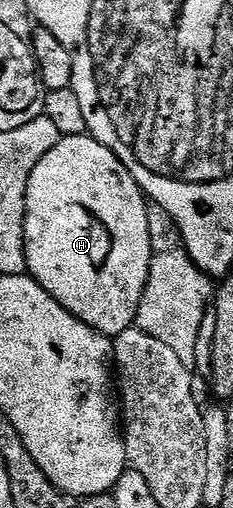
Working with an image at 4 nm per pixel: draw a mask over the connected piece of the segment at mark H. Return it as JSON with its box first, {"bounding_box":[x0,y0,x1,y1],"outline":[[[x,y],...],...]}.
{"bounding_box":[24,135,153,339],"outline":[[[91,135],[61,136],[60,142],[50,151],[46,151],[46,155],[42,155],[42,159],[38,163],[38,167],[34,167],[26,187],[24,250],[28,264],[27,276],[35,279],[63,309],[70,311],[70,315],[74,315],[79,321],[89,325],[96,333],[101,333],[109,339],[116,338],[122,331],[135,326],[139,300],[142,299],[143,289],[146,287],[147,275],[150,271],[153,252],[150,247],[148,206],[149,202],[146,200],[144,192],[141,191],[140,184],[130,175],[127,167],[117,159],[114,151],[110,151],[102,143],[95,141]]]}

